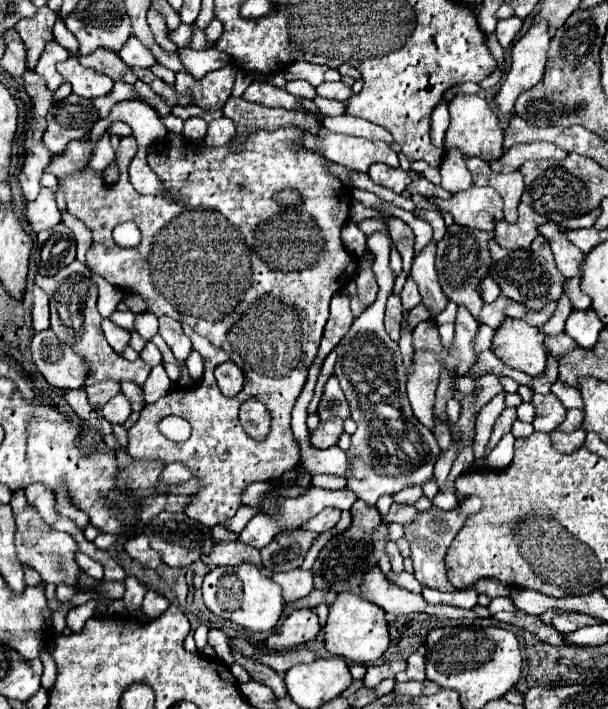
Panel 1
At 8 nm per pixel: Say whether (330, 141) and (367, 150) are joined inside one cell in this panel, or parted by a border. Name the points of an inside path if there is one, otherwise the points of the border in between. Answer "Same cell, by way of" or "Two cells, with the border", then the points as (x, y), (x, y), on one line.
Same cell, by way of (347, 150)

